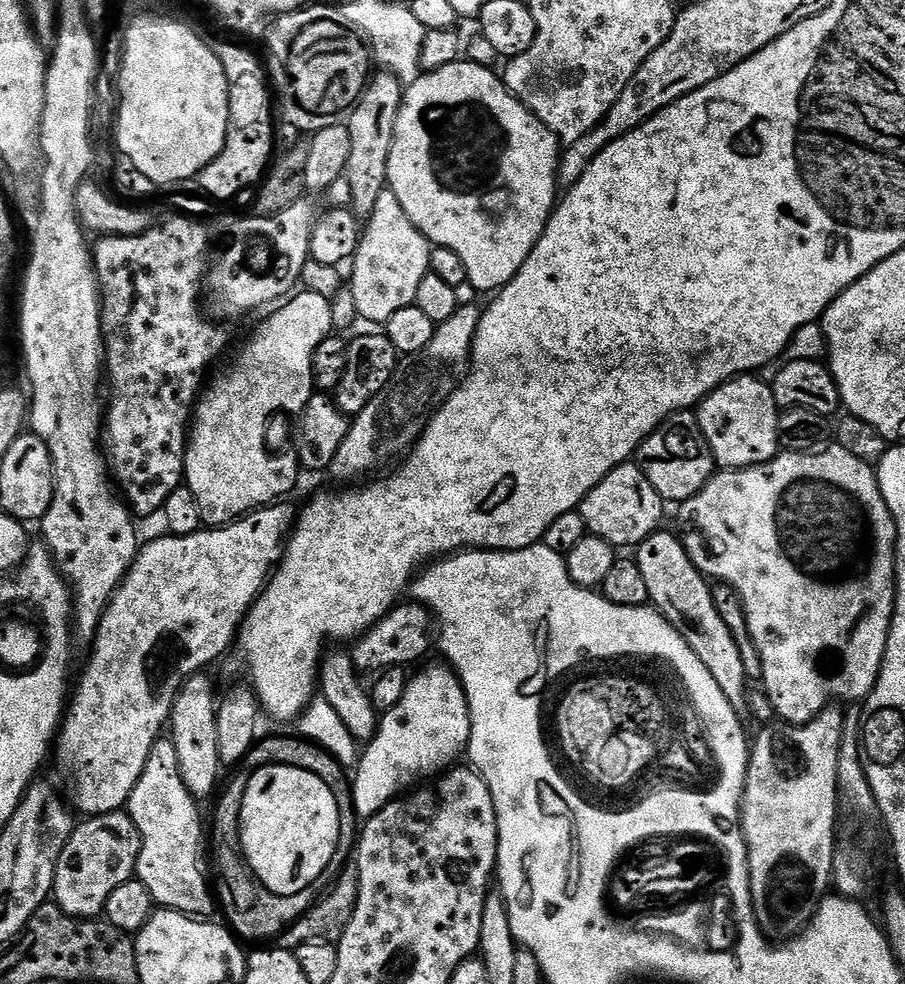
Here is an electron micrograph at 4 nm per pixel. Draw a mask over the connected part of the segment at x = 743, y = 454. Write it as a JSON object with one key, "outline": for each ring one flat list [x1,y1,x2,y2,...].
{"outline":[[752,374,738,376,728,380,721,388,715,388,709,396,704,397,695,409,696,421,700,424,702,434,712,451,712,459,721,469,735,470,738,468,753,468,774,459,781,451,778,438,778,422,781,409,772,393,771,383,755,380]]}

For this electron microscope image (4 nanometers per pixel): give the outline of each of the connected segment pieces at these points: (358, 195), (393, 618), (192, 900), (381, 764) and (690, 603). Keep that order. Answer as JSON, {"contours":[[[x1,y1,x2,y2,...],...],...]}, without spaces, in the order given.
{"contours":[[[380,70,373,75,364,93,360,95,358,106,346,120,350,134,350,154,344,167,344,174,350,182,350,208,357,217,366,218,378,203,378,194,388,187,388,159,394,130,400,113,402,84,391,72]],[[415,602,404,603,397,603,391,612,387,612,369,632,365,632,351,645,351,658,361,673,379,674,387,668,404,668,416,663,419,665,419,660,427,654,428,647,431,644,433,647,434,624,428,609]],[[171,739,157,740,150,750,146,770,142,770,142,778,138,778,138,786,134,786,126,805,140,835,135,879,150,890,153,901,160,908,173,908,187,916,208,918,212,904,214,908,214,892,200,865,200,843,203,840,205,843,206,832,200,829,199,806,198,800,182,782,177,751]],[[421,667,419,669,421,672,409,679,406,694,402,694,402,702,398,702,398,706,394,706,389,712,380,716,380,726,376,729,376,737,367,741,365,748,368,749,365,750,364,757,361,758,360,765,356,768,356,776,354,772,354,779,351,781,357,817,367,818,378,814,391,800,407,793,413,786,449,771,459,761,456,759,467,753,468,739,472,733,468,699,456,673,451,667,443,667]],[[657,530,647,536,634,552,638,570,642,570,646,590,651,607,681,636,683,643,694,650,696,657,710,670,714,682,718,682,718,690,726,694,726,702,734,706,741,718,748,712,748,676,750,670,744,664,742,654,738,650,738,642,734,642,734,634,722,622,722,614,718,614,718,606,714,606,712,597,713,585,699,572,694,562,686,554,684,544,675,531]]]}

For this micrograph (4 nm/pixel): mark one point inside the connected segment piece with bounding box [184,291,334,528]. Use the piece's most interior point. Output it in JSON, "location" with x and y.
{"location":[241,456]}

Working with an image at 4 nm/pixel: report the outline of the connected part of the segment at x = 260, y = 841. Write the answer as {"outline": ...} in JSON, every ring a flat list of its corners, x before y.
{"outline":[[266,766,265,768,255,769,248,777,246,794,242,798,242,814,240,815,240,848,247,858,248,864,254,870,256,877,270,889,276,896,286,896,298,894,299,891,306,890,307,887,315,882,334,858,334,852,339,842,339,818,342,810,326,782,318,778,315,772,308,772,305,768,295,768,294,766]]}

